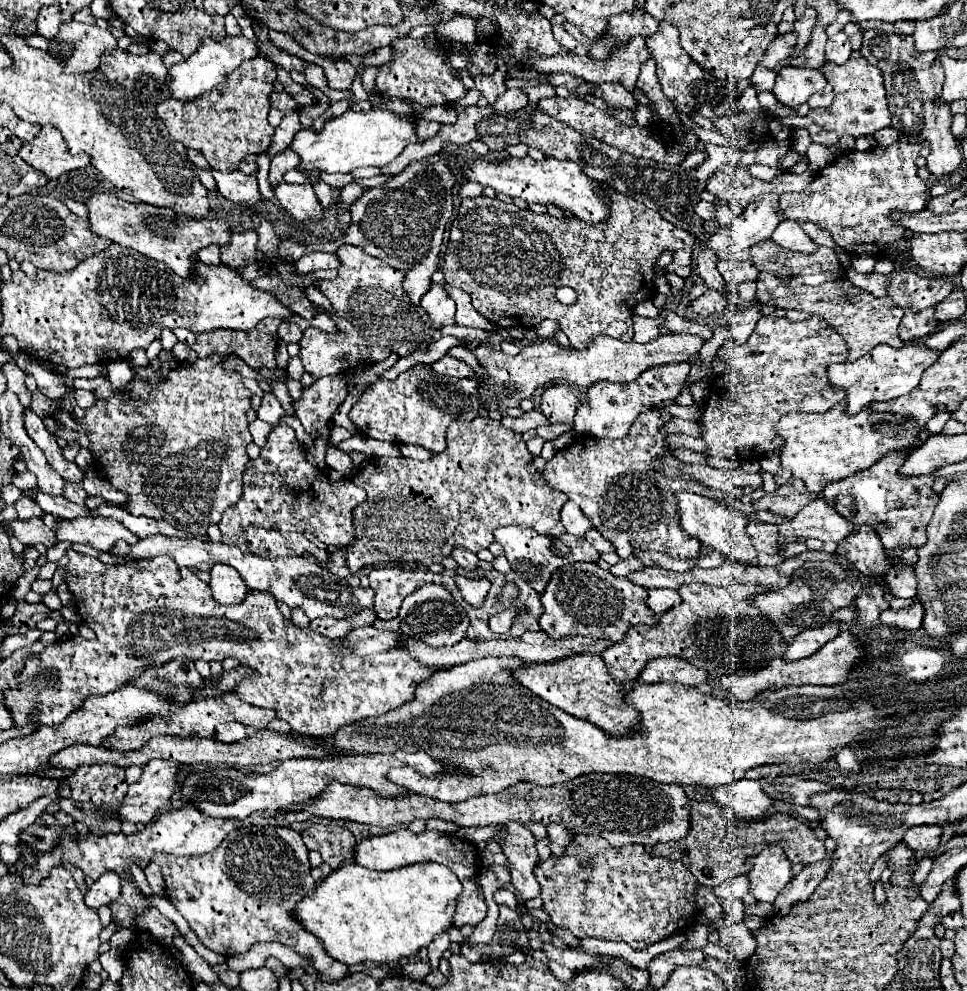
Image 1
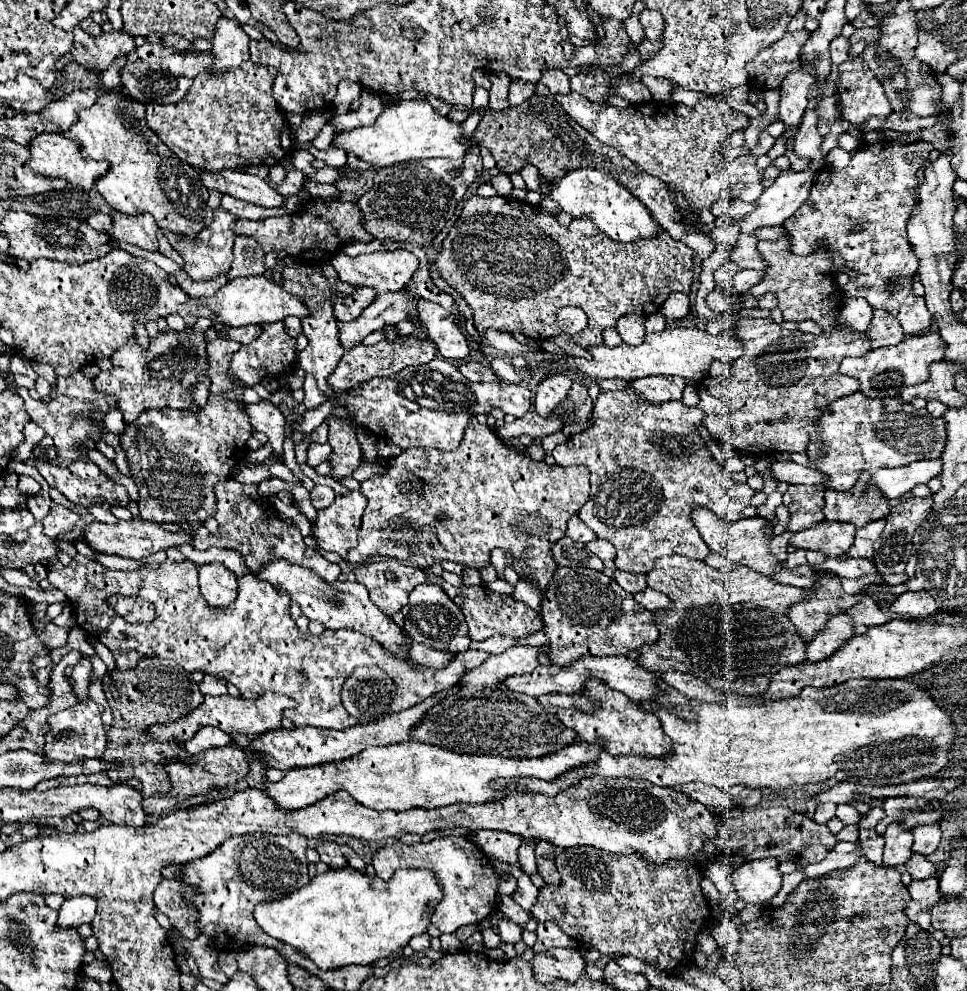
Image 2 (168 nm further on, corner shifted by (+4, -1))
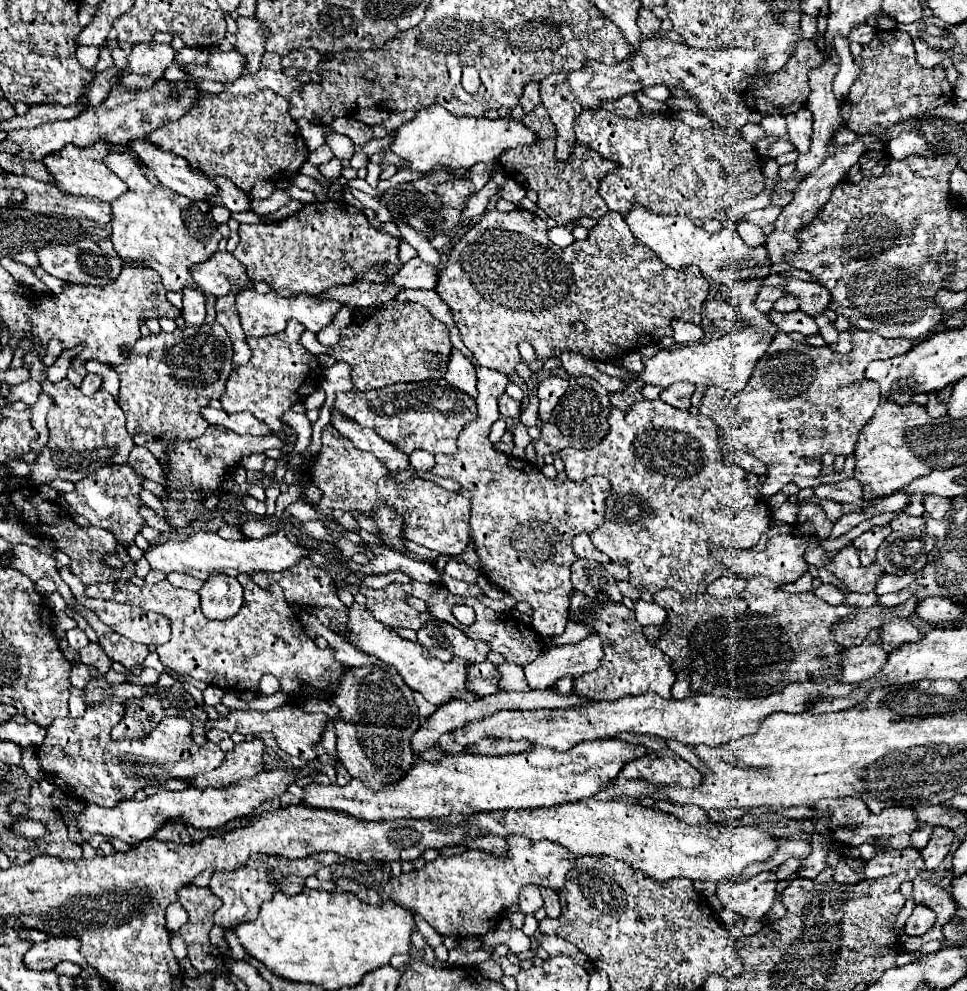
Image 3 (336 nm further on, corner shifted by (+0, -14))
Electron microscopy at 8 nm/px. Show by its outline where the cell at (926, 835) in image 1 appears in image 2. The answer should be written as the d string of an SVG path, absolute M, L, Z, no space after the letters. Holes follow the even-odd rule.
M927 824L927 826L917 826L915 830L911 830L915 836L913 842L913 852L929 856L937 850L939 840L941 840L941 828L939 824Z

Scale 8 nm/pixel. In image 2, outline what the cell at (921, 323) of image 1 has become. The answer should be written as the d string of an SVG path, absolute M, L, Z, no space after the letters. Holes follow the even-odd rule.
M883 142L883 144L873 144L873 146L863 146L859 148L851 164L847 168L823 168L817 174L817 180L811 188L811 194L807 202L783 224L783 228L789 232L791 240L791 252L793 254L813 254L817 248L835 252L839 254L845 262L847 270L855 270L857 274L841 288L845 296L863 296L865 294L877 294L875 296L875 306L881 310L887 310L893 314L907 336L925 332L933 324L933 316L929 314L925 300L921 296L915 296L911 286L913 278L917 274L917 258L913 256L913 250L909 246L905 226L907 220L913 212L913 206L917 204L917 190L919 190L919 180L917 180L917 170L921 170L927 162L929 152L933 150L933 144L929 142L917 142L917 144L901 144L901 142Z

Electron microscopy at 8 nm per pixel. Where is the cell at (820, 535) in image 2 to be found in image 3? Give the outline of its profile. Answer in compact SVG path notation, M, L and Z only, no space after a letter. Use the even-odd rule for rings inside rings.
M849 543L841 551L837 551L835 557L825 563L825 567L837 575L851 591L855 593L871 593L875 587L875 579L881 575L879 567L861 567L859 565L859 551Z

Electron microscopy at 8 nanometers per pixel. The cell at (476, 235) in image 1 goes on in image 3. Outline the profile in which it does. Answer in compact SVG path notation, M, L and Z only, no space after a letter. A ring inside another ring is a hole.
M525 209L511 213L487 211L481 221L455 243L445 269L439 273L435 291L451 307L463 343L479 365L505 375L513 373L515 363L521 361L517 351L521 341L535 347L539 361L559 357L565 349L597 361L609 361L611 357L621 357L641 345L657 343L661 337L673 335L673 317L697 325L701 323L701 307L707 299L709 283L699 267L667 267L657 255L651 255L647 247L635 243L635 237L623 223L623 215L609 211L605 217L597 219L597 225L589 229L585 241L575 241L563 249L549 241L547 231L549 225ZM573 321L585 323L585 333L573 333L569 327Z

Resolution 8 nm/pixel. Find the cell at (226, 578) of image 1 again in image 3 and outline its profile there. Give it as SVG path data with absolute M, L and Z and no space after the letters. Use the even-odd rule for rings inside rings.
M211 575L199 591L201 609L207 619L233 617L243 603L243 587L235 577Z

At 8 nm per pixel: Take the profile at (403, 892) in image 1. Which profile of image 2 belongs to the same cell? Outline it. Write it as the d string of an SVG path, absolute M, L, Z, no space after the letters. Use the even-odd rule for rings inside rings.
M343 868L317 874L309 884L295 890L295 894L289 894L287 898L261 902L255 906L255 920L267 936L293 946L301 956L313 960L317 968L335 970L351 964L373 964L379 958L391 956L393 952L407 946L413 936L427 930L431 924L431 910L439 904L441 898L443 892L435 874L429 870L397 870L393 878L385 882L377 876L371 878L357 870Z

